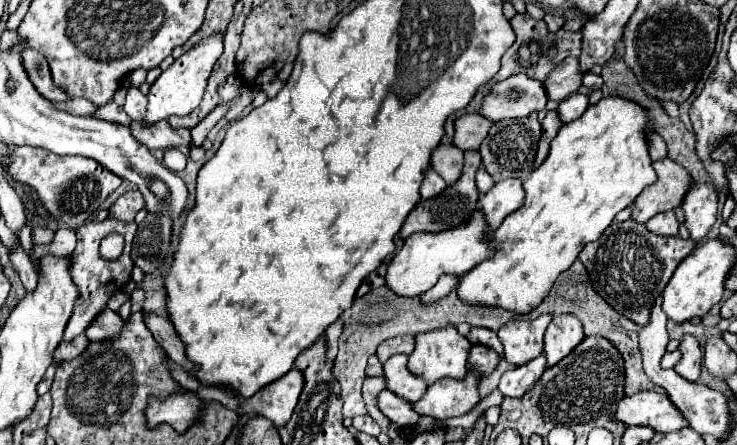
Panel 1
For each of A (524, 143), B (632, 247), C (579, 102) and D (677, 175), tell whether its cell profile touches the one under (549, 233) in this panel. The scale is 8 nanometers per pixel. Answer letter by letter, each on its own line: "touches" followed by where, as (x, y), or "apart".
A: touches (530, 173)
B: touches (594, 240)
C: touches (577, 117)
D: touches (647, 185)

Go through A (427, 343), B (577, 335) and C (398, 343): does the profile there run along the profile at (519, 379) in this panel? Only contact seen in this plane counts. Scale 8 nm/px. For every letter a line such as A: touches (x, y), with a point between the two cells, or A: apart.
A: apart
B: touches (546, 358)
C: apart

